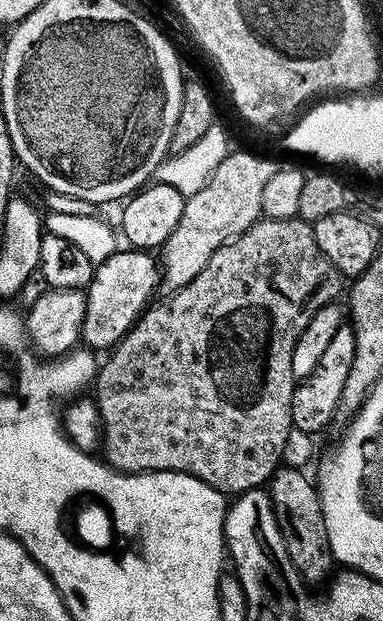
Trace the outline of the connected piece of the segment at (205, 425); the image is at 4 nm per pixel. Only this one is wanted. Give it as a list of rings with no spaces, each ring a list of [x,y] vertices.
[[[261,217],[256,220],[256,223],[250,229],[246,229],[241,235],[236,236],[235,239],[231,239],[226,245],[222,245],[214,253],[214,257],[210,257],[210,261],[206,261],[206,269],[202,269],[202,273],[198,273],[198,277],[194,277],[194,281],[190,281],[182,289],[165,294],[165,299],[157,298],[155,302],[151,304],[145,310],[144,314],[136,320],[135,325],[126,333],[126,337],[122,337],[122,341],[111,348],[108,360],[99,364],[96,372],[96,378],[94,380],[94,398],[98,409],[100,410],[100,426],[102,428],[102,455],[106,460],[109,467],[125,472],[129,475],[139,475],[141,473],[147,473],[149,471],[177,471],[183,475],[189,475],[190,477],[198,477],[198,481],[202,481],[206,485],[210,485],[214,489],[218,489],[225,495],[225,497],[235,497],[242,495],[246,491],[255,491],[263,488],[265,484],[271,480],[272,476],[276,474],[278,468],[282,463],[282,449],[286,445],[286,437],[292,432],[292,418],[290,417],[290,405],[292,404],[292,394],[296,388],[297,379],[294,377],[294,369],[290,369],[290,361],[294,357],[294,345],[298,341],[298,337],[302,333],[302,329],[306,329],[306,325],[310,325],[310,317],[314,317],[314,313],[318,309],[322,309],[328,303],[336,303],[341,298],[342,287],[340,291],[340,282],[342,282],[342,276],[339,271],[334,269],[334,265],[330,265],[330,261],[322,253],[322,249],[318,249],[318,241],[314,237],[312,232],[312,224],[305,223],[303,219],[297,217],[294,219],[270,219],[267,217]]]

